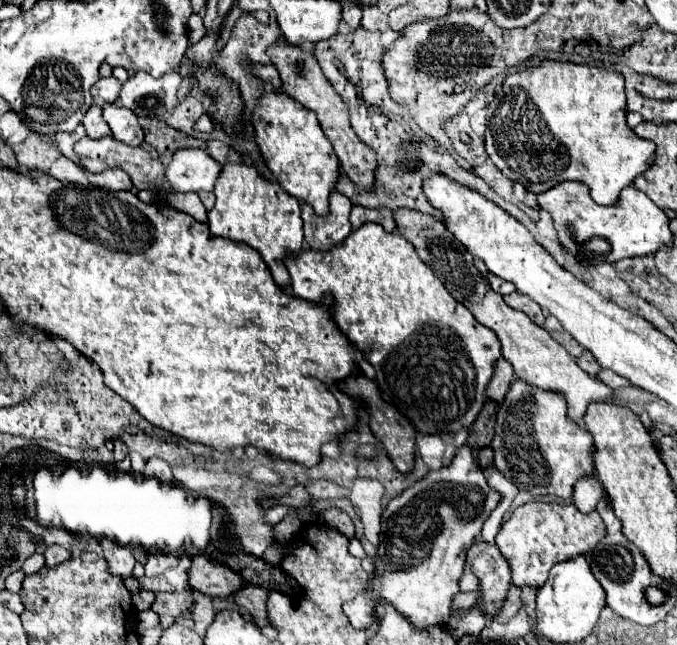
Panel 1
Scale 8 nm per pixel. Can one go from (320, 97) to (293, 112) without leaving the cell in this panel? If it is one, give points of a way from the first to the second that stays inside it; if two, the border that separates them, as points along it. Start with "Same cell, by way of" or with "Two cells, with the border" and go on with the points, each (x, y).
Two cells, with the border (281, 91), (291, 97), (292, 100), (298, 101), (303, 107), (316, 113), (323, 131), (333, 144), (342, 174)

